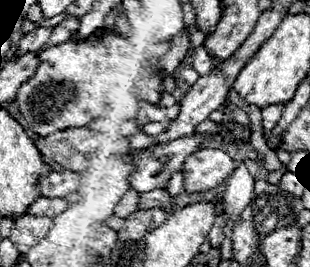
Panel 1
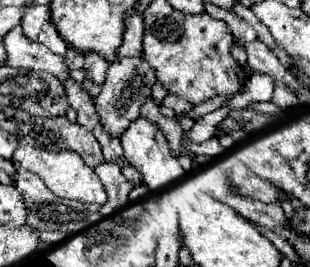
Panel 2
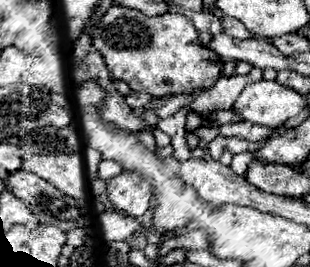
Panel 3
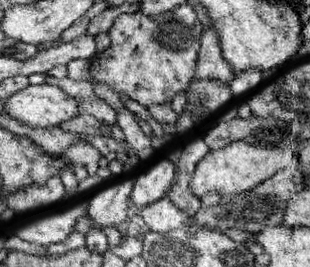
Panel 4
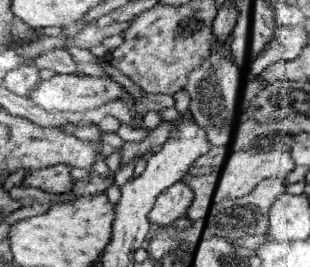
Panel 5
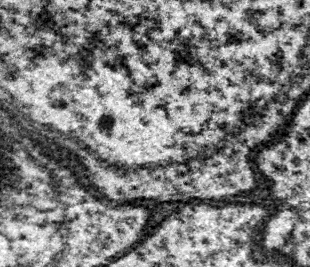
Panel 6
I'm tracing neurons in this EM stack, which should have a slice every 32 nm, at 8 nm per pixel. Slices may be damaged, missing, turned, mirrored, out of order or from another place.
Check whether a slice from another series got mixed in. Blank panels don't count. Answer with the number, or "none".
6

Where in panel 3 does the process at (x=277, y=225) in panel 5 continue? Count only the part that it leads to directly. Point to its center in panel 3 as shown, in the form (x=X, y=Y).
(x=13, y=213)

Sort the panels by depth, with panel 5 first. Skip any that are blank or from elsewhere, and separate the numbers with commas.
5, 2, 4, 3, 1

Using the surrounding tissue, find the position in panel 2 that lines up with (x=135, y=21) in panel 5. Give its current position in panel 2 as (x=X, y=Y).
(x=219, y=29)

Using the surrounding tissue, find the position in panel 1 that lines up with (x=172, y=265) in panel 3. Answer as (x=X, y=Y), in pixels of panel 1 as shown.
(x=287, y=145)

